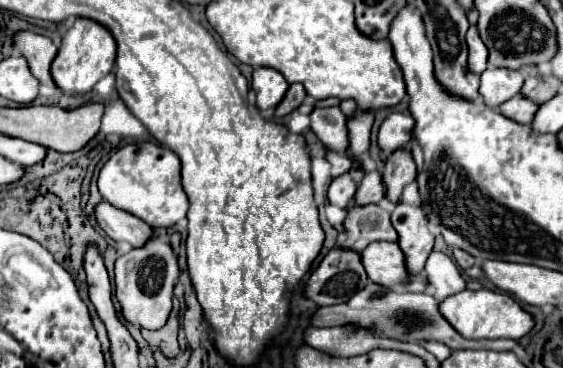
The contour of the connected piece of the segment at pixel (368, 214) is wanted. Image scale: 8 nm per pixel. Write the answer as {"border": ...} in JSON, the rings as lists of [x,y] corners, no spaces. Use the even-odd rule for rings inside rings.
{"border":[[[352,204],[344,220],[344,234],[346,240],[340,248],[354,248],[354,252],[362,252],[362,248],[376,240],[398,240],[398,234],[390,222],[390,212],[378,204]]]}

